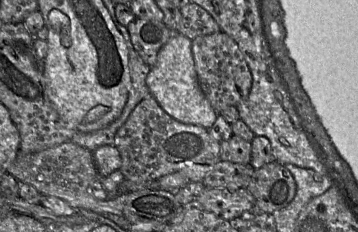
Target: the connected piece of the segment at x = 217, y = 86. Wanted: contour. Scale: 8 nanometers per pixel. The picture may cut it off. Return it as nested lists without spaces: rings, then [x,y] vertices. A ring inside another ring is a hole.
[[[220,31],[196,37],[192,40],[192,54],[200,87],[218,115],[247,98],[252,86],[252,75],[242,52],[227,34]]]

